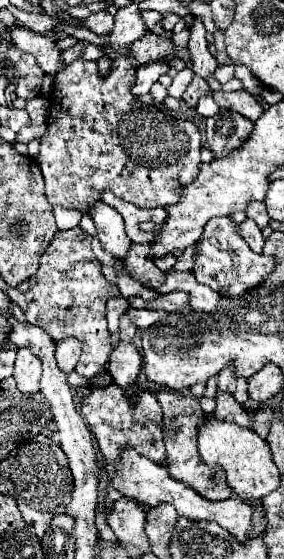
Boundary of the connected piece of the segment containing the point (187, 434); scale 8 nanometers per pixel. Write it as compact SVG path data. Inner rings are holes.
M158 391L156 399L164 411L164 421L162 421L164 445L166 445L166 461L164 463L166 463L170 477L186 483L190 489L198 491L198 495L202 495L204 499L210 499L210 501L228 499L232 495L232 491L226 485L224 471L220 471L220 467L208 467L206 463L202 463L202 459L198 455L198 447L196 447L198 429L206 419L206 415L200 407L200 401L196 397L186 397L176 391Z

